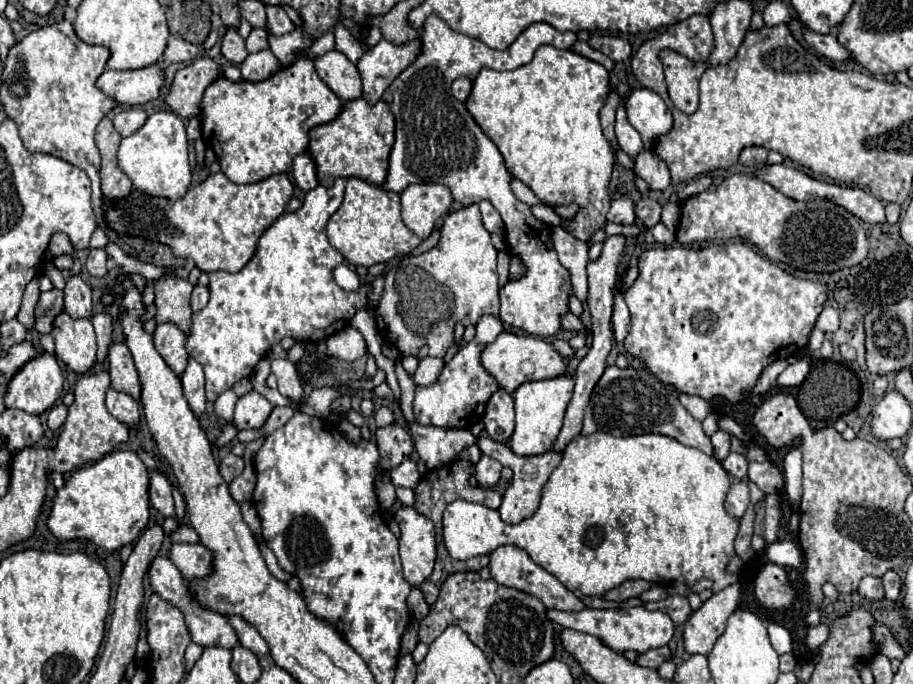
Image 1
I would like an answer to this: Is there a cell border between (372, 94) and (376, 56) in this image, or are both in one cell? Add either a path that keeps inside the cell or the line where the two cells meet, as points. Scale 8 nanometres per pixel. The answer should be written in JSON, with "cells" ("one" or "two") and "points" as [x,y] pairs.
{"cells":"one","points":[[369,89]]}

